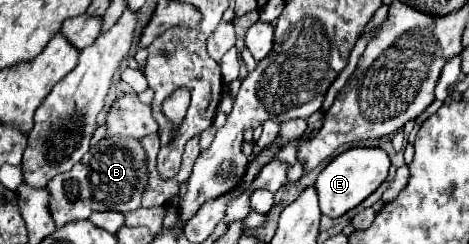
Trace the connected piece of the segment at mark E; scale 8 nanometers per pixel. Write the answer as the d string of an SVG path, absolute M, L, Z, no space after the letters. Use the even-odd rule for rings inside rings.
M355 147L341 155L337 155L317 177L315 189L319 195L321 215L341 217L349 209L357 207L363 199L367 199L387 177L391 161L387 153L379 147Z

